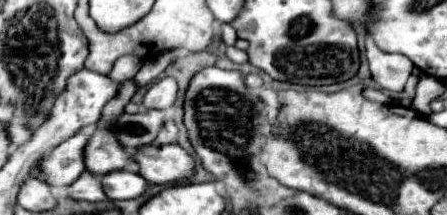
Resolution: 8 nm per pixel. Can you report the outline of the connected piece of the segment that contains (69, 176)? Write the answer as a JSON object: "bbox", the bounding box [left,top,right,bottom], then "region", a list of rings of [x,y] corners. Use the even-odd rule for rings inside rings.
{"bbox":[41,132,89,186],"region":[[[79,132],[53,150],[53,154],[41,164],[41,172],[49,184],[69,186],[73,180],[77,180],[77,176],[81,176],[85,170],[83,150],[87,140],[89,132]]]}

